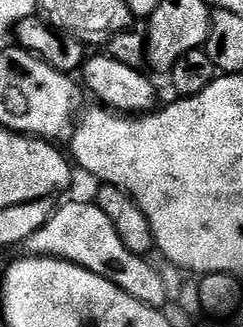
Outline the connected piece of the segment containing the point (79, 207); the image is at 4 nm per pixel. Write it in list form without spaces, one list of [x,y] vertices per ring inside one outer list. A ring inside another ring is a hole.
[[[67,202],[63,206],[58,205],[43,226],[24,241],[23,246],[28,255],[52,256],[53,259],[83,266],[93,274],[115,283],[119,290],[131,294],[131,298],[152,308],[161,310],[166,307],[164,304],[170,303],[158,267],[153,264],[151,266],[146,257],[127,249],[110,218],[95,202]]]

